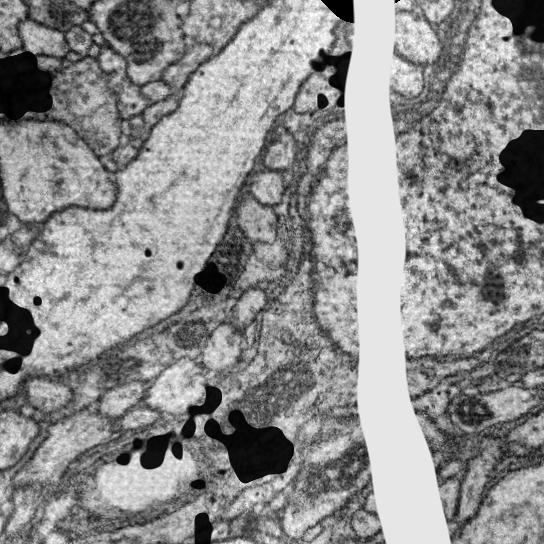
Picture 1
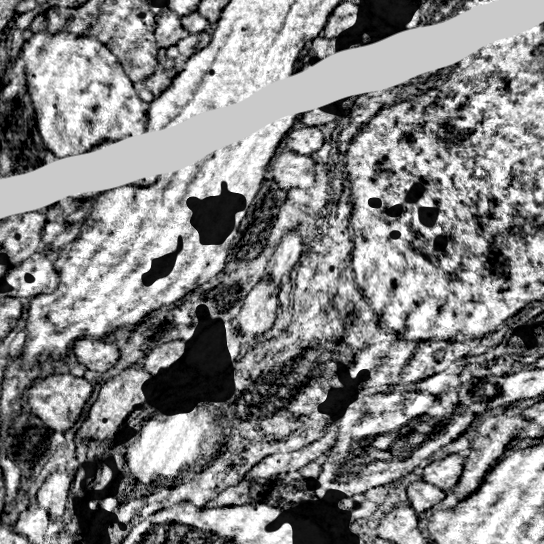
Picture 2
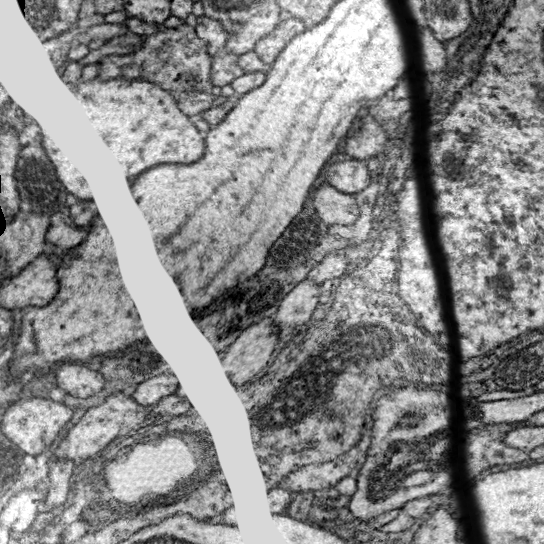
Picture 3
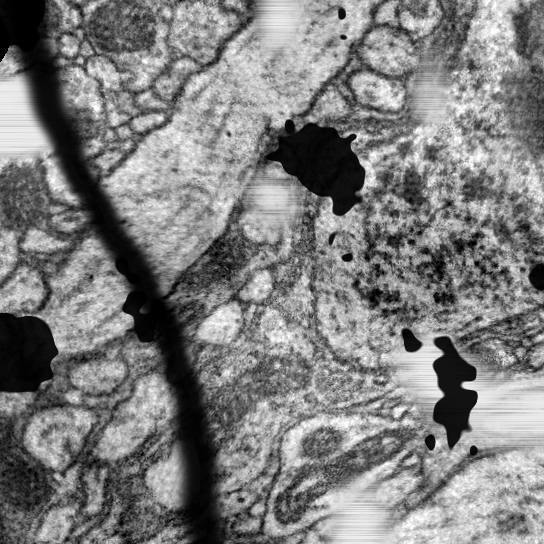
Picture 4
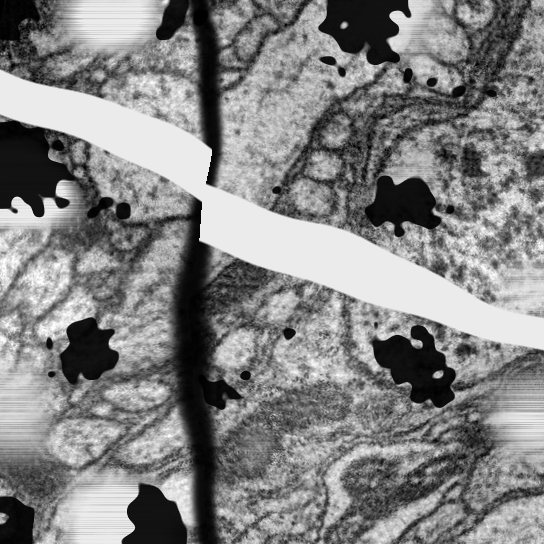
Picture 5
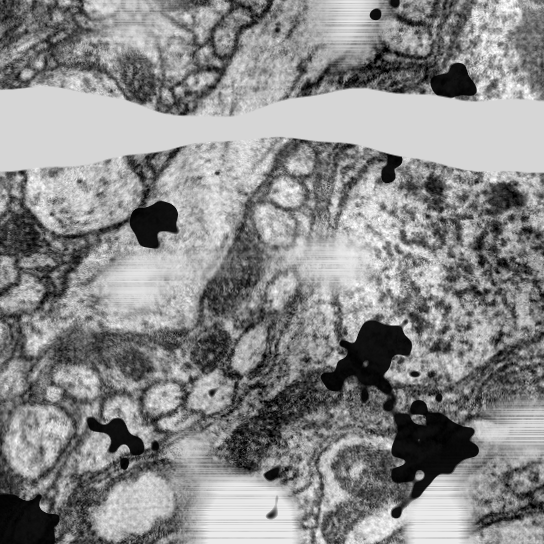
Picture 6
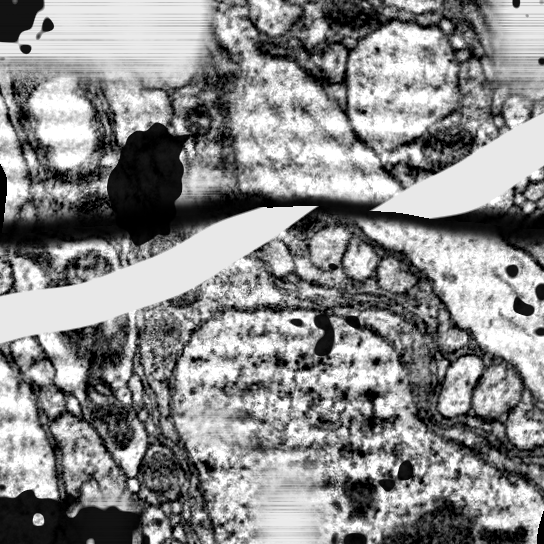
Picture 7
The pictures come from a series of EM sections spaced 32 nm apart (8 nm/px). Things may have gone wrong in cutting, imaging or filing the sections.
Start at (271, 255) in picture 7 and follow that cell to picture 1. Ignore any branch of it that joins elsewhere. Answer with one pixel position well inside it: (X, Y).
(244, 314)

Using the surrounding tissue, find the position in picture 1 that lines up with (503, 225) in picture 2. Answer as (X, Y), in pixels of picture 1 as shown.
(504, 250)

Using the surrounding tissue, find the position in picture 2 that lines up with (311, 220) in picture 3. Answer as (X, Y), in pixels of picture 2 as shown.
(268, 193)

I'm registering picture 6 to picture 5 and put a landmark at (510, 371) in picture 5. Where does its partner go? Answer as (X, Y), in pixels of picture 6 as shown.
(483, 375)

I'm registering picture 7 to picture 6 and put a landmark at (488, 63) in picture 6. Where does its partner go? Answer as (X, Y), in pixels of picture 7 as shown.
(424, 479)

